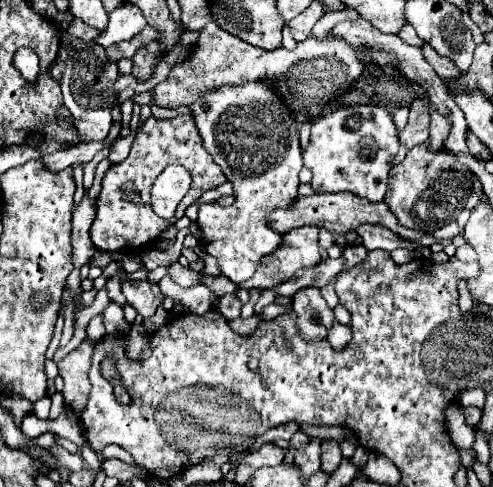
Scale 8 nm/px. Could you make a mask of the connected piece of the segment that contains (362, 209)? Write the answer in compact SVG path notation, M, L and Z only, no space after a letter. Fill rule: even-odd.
M337 192L337 194L313 194L313 196L305 196L299 198L295 204L291 204L287 210L275 210L271 214L271 228L277 232L289 232L291 228L299 228L303 224L313 224L313 226L325 226L329 232L333 232L335 236L343 236L345 232L355 230L359 224L369 222L369 224L381 224L385 228L389 228L391 232L403 236L404 239L415 239L423 236L431 236L429 232L421 232L421 230L411 230L399 226L395 214L389 210L389 206L385 202L369 202L363 200L351 192Z

